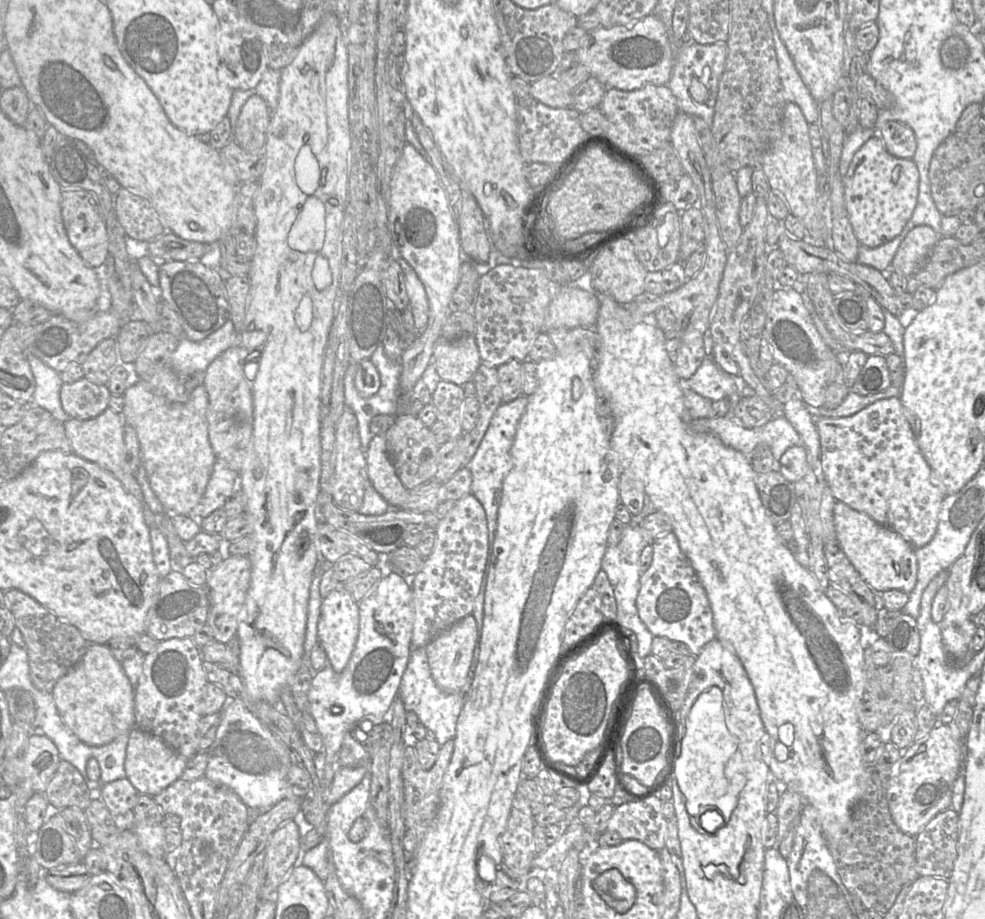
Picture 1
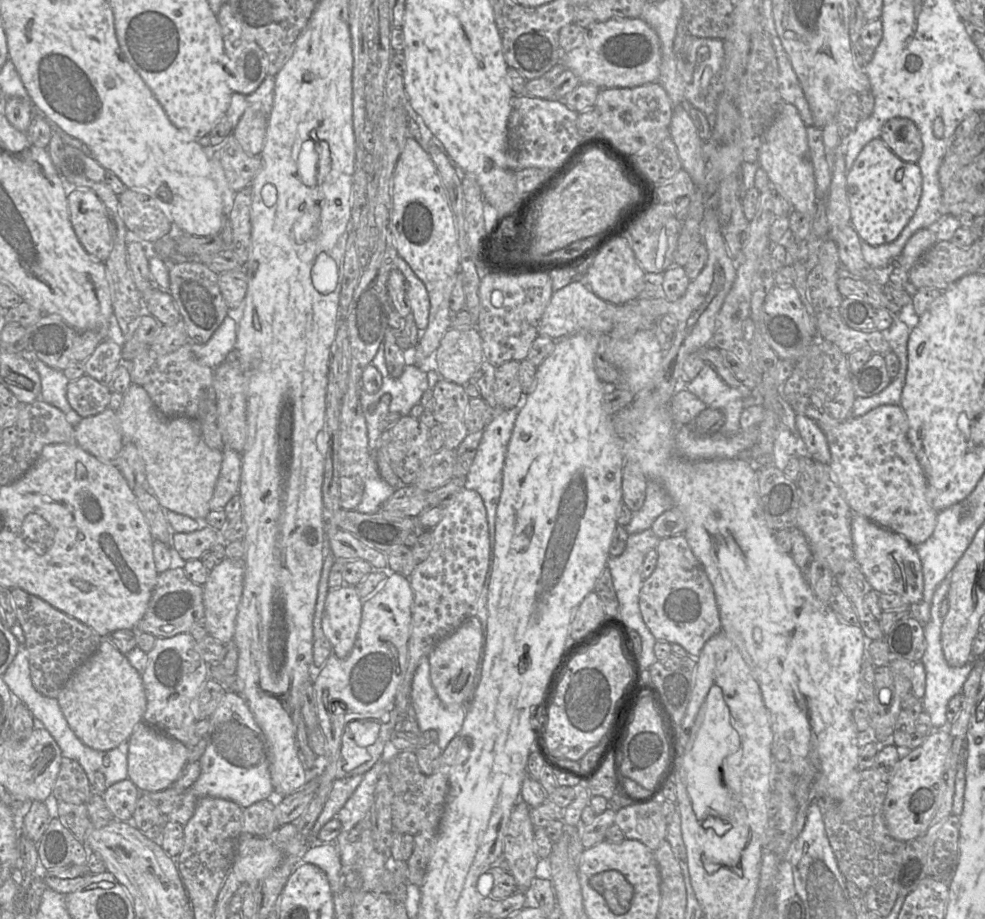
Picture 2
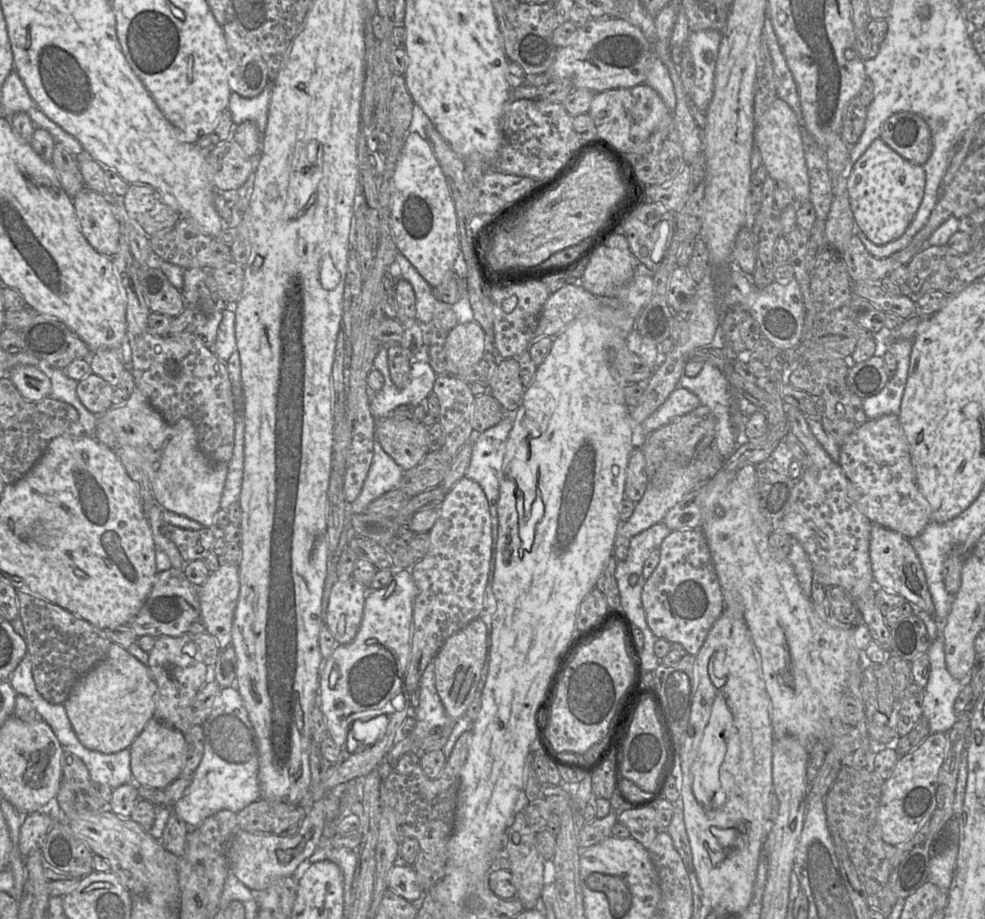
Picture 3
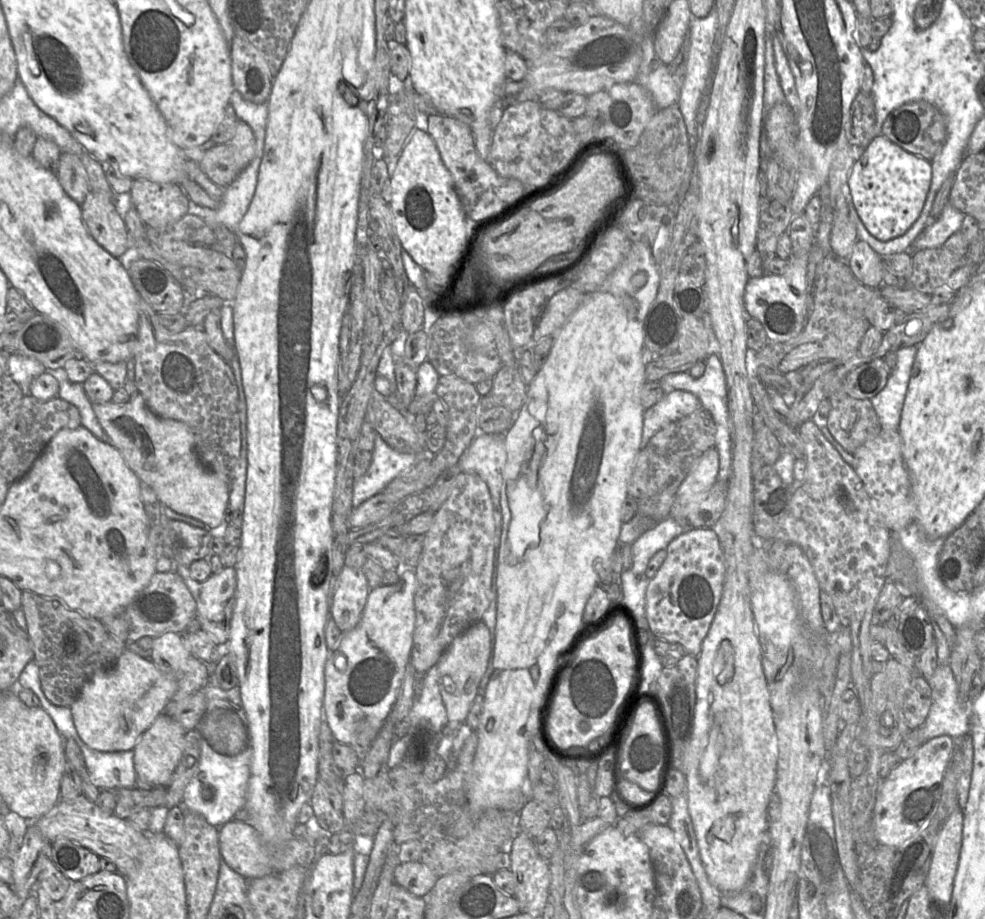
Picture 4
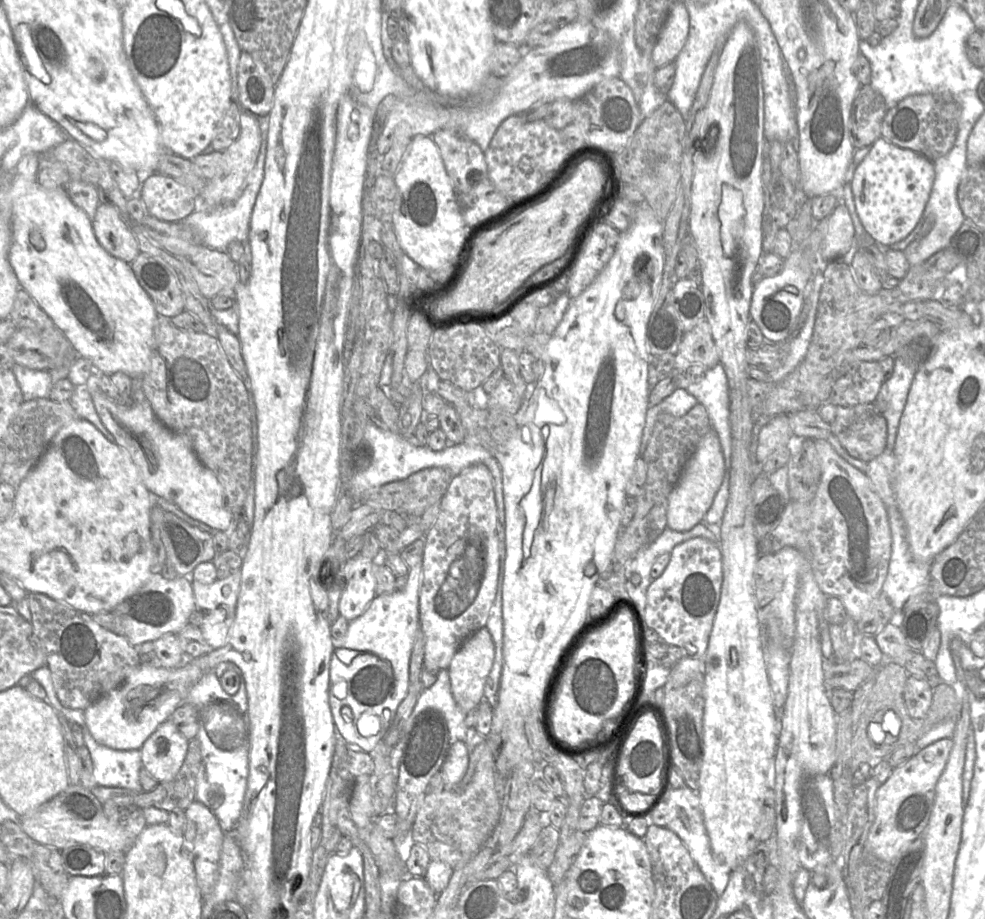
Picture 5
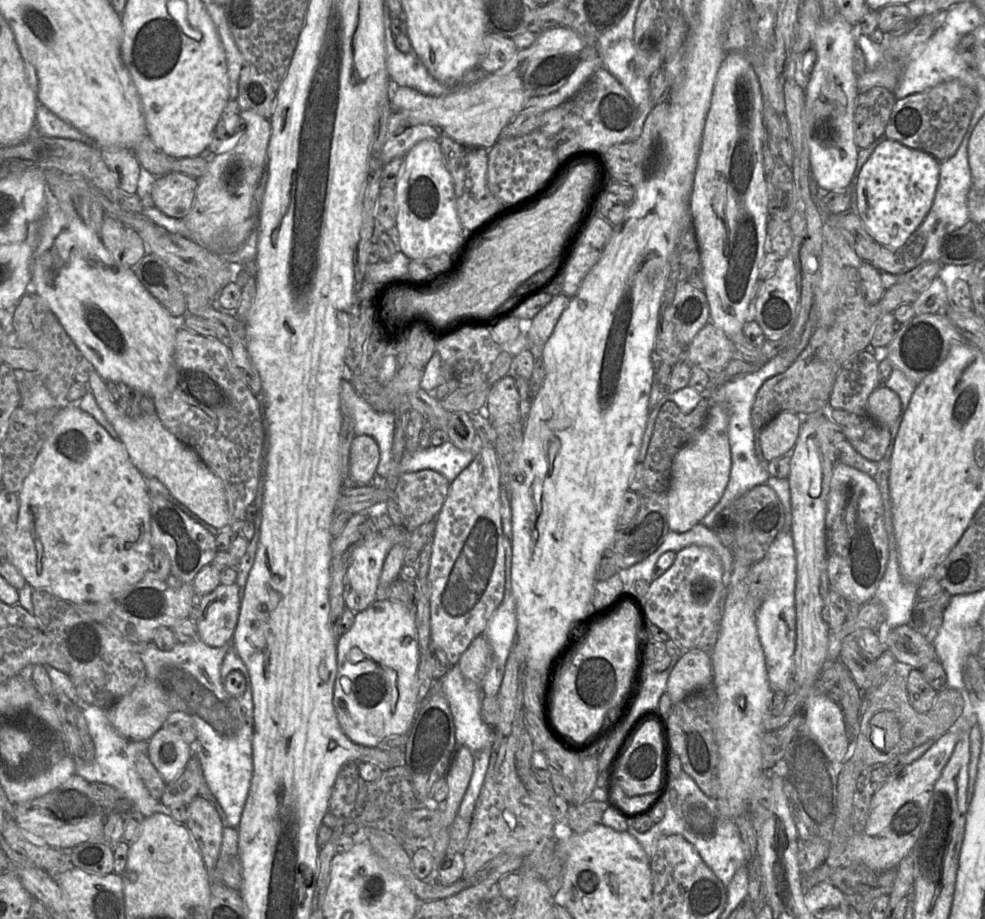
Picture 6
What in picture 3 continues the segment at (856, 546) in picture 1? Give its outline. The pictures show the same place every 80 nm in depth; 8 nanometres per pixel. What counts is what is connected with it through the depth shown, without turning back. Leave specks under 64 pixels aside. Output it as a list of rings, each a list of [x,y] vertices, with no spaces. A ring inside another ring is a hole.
[[[873,524],[870,532],[869,557],[875,587],[899,594],[913,607],[935,616],[922,565],[909,539],[889,528]]]

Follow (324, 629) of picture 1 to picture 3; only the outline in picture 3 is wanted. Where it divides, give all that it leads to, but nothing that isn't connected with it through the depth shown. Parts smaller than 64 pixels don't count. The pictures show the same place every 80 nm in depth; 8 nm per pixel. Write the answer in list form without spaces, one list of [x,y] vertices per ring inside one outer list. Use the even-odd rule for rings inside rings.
[[[352,577],[345,581],[337,580],[333,585],[325,624],[339,645],[349,644],[354,640],[361,626],[366,595],[367,588]]]

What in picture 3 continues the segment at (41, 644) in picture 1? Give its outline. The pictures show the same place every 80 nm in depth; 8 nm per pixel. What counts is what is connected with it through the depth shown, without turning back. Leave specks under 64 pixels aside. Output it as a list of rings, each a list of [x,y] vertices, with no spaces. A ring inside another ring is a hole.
[[[17,591],[17,603],[36,689],[47,702],[63,704],[75,683],[106,657],[112,641],[103,629],[42,598]]]

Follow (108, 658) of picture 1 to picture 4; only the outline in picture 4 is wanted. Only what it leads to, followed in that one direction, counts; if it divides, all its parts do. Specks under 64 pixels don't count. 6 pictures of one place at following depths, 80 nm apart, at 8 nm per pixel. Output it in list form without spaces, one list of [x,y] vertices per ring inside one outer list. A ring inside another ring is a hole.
[[[126,648],[110,669],[96,672],[82,686],[70,706],[74,726],[80,739],[93,750],[133,751],[141,735],[165,711],[176,690],[177,680],[172,674]]]

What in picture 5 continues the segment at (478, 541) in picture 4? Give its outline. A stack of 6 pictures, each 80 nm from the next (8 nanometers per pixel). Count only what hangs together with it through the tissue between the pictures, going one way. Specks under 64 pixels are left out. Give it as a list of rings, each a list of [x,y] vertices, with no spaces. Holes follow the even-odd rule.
[[[484,464],[471,465],[451,478],[439,515],[424,537],[419,628],[425,636],[423,666],[429,672],[448,669],[463,642],[487,623],[500,568],[497,521],[493,477]]]

